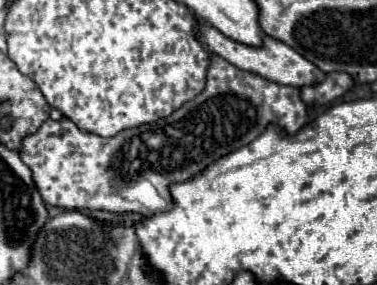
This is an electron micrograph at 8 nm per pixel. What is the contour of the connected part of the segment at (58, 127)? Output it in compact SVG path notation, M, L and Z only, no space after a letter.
M212 56L204 92L198 94L194 100L186 102L172 116L162 118L152 124L124 130L114 138L102 138L96 134L82 132L68 118L62 118L60 122L46 120L36 134L24 138L20 158L32 170L36 188L40 190L46 204L60 206L66 210L110 210L110 212L126 214L126 212L132 212L132 204L128 204L126 200L116 196L116 192L114 192L116 180L120 180L120 178L128 180L128 178L136 178L136 176L148 178L148 182L154 184L158 194L172 204L172 198L168 192L170 184L190 180L192 176L200 174L208 164L212 164L218 158L230 154L232 150L242 148L244 144L252 142L266 130L268 122L282 126L288 134L294 134L308 120L310 120L308 106L302 102L298 88L274 84L274 82L264 80L252 72L232 66L228 60L224 60L220 56Z

